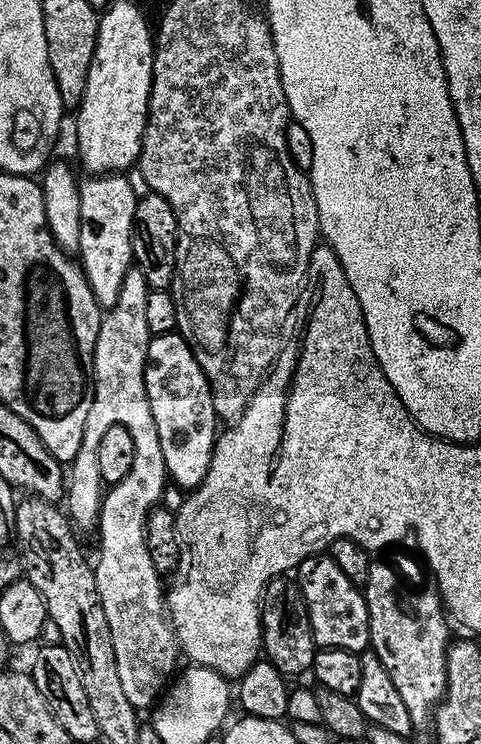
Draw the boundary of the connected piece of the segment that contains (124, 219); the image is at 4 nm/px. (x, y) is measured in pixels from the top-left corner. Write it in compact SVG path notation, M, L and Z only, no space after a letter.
M92 174L79 181L82 222L78 263L84 270L86 282L90 282L90 290L94 290L94 298L104 310L112 308L114 302L118 302L122 278L134 264L132 223L138 192L132 189L132 184L126 177L124 174Z

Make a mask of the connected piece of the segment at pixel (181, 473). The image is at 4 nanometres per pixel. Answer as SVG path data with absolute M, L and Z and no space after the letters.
M179 331L151 337L146 350L145 388L165 455L167 475L173 481L176 479L177 486L183 490L197 488L210 466L218 435L218 417L206 374L202 366L198 366L191 344Z

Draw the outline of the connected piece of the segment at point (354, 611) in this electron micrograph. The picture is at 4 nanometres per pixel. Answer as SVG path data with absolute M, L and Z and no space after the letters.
M317 554L306 558L294 570L294 579L302 590L317 648L341 648L359 654L369 647L370 618L366 598L363 591L342 574L332 556Z

